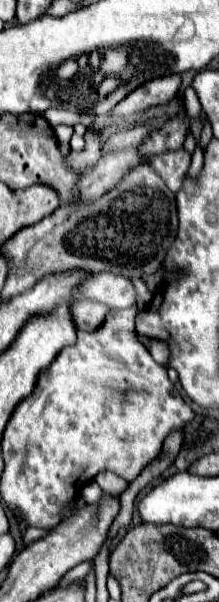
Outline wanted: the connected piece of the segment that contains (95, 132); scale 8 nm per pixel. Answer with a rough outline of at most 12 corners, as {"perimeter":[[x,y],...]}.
{"perimeter":[[90,129],[84,135],[86,149],[72,151],[68,165],[86,171],[100,159],[102,131]]}

